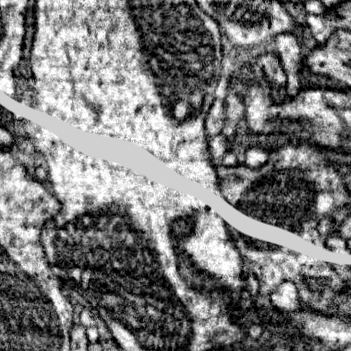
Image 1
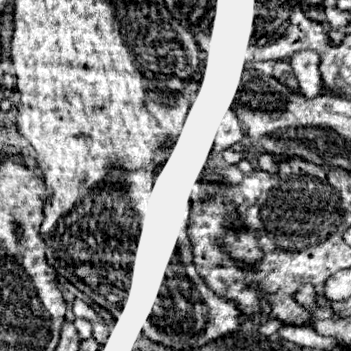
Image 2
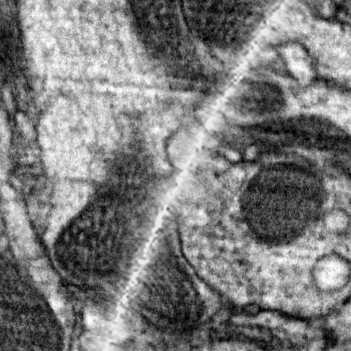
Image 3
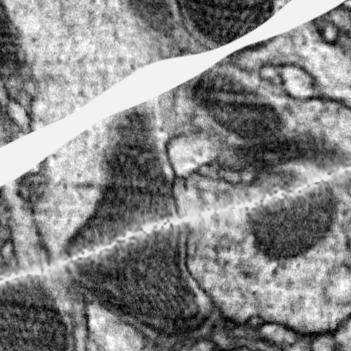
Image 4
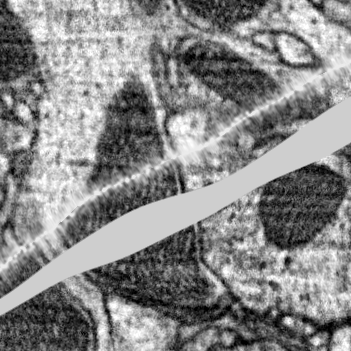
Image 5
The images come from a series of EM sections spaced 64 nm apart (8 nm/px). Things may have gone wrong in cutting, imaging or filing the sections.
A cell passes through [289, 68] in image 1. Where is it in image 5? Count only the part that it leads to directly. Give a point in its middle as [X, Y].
[296, 53]

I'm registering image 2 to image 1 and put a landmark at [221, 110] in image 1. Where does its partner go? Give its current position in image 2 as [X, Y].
[234, 120]

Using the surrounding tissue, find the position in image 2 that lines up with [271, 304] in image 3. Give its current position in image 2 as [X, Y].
[281, 313]

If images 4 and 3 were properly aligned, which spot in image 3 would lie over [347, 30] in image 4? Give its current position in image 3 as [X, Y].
[345, 6]

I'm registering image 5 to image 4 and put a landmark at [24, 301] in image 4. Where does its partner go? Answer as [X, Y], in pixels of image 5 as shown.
[42, 303]

